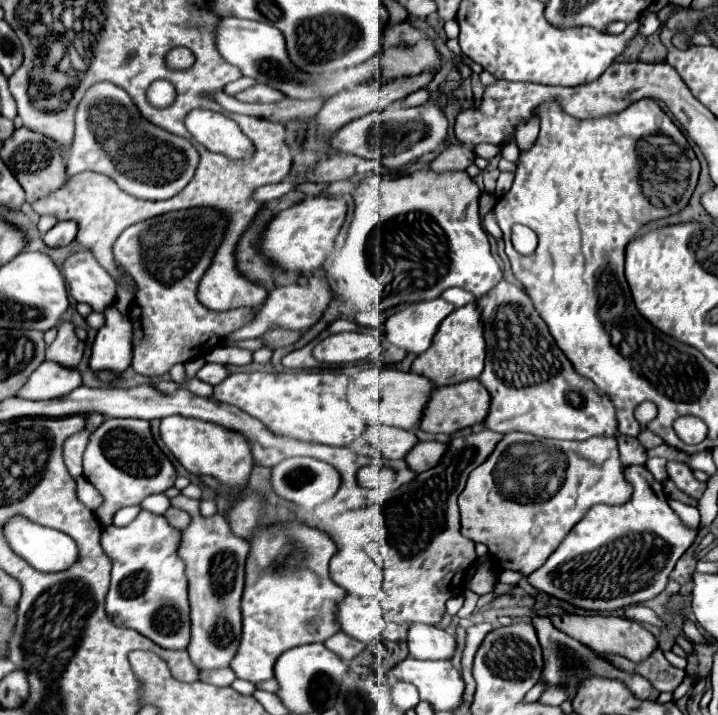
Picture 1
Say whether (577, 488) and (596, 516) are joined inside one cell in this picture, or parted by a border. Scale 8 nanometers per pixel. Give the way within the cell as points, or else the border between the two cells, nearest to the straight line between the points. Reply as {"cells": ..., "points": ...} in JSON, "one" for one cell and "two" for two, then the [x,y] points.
{"cells":"two","points":[[564,539],[568,532],[571,532],[577,523],[580,523],[580,520],[582,520],[592,506],[599,503],[622,505],[627,503],[630,496]]}

